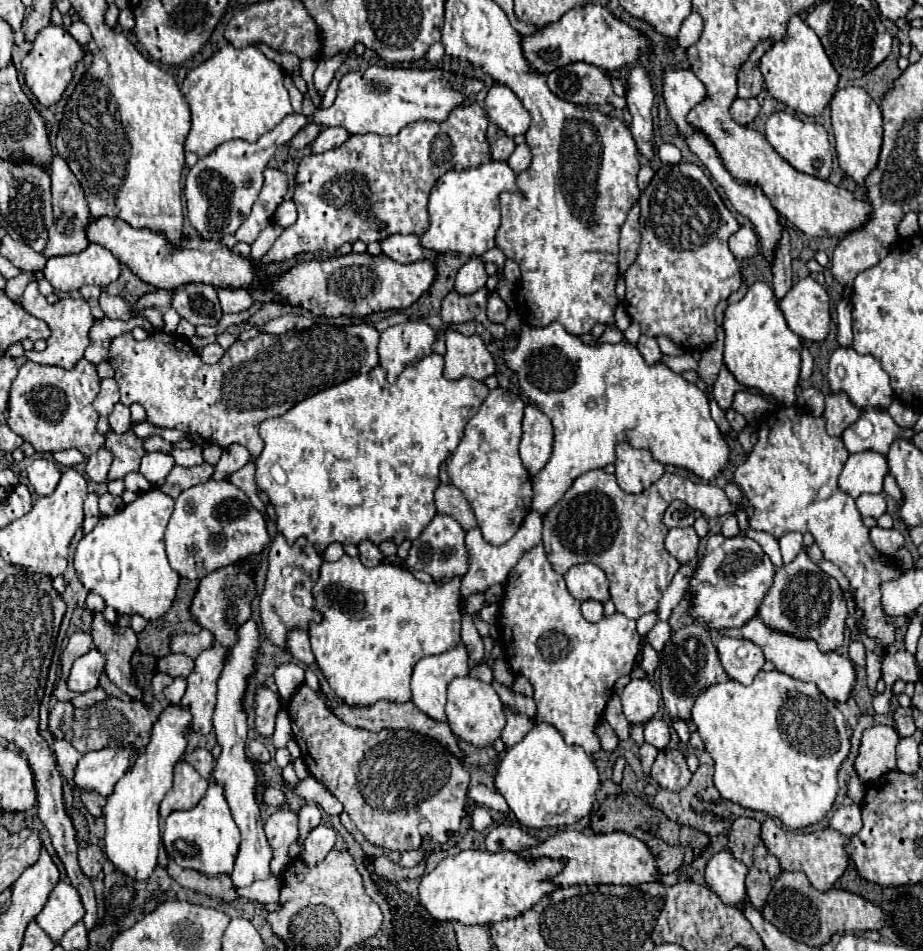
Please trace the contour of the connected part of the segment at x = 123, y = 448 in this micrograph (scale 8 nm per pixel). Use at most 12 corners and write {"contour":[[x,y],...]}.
{"contour":[[133,432],[105,434],[103,448],[113,454],[109,480],[139,470],[147,454]]}

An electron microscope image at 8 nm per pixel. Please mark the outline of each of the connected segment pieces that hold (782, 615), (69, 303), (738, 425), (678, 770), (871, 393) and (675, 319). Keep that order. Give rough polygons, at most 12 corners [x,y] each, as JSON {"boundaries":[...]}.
{"boundaries":[[[801,550],[775,572],[757,616],[771,630],[843,646],[837,580]],[[29,282],[21,306],[49,324],[37,364],[71,368],[89,344],[95,318],[83,298],[49,304]],[[734,411],[725,415],[732,429],[740,432],[747,424],[745,418]],[[661,750],[651,778],[665,790],[681,790],[691,772],[679,750]],[[837,348],[831,392],[857,408],[889,408],[889,376],[873,356]],[[697,164],[639,198],[625,308],[647,336],[715,342],[739,230]]]}

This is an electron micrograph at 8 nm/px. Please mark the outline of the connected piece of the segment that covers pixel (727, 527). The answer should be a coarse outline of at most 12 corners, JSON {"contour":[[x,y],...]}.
{"contour":[[735,514],[727,516],[721,534],[731,538],[737,536],[739,524]]}

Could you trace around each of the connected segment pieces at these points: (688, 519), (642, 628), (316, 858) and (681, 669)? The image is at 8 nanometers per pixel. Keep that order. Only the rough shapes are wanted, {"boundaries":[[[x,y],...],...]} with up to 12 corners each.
{"boundaries":[[[671,502],[665,510],[667,528],[693,526],[695,510],[685,502]],[[657,612],[645,614],[637,620],[641,636],[639,648],[645,646],[645,634],[655,626]],[[317,826],[309,832],[301,860],[319,864],[335,846],[335,830]],[[689,624],[663,648],[661,694],[671,720],[727,682],[711,634]]]}

